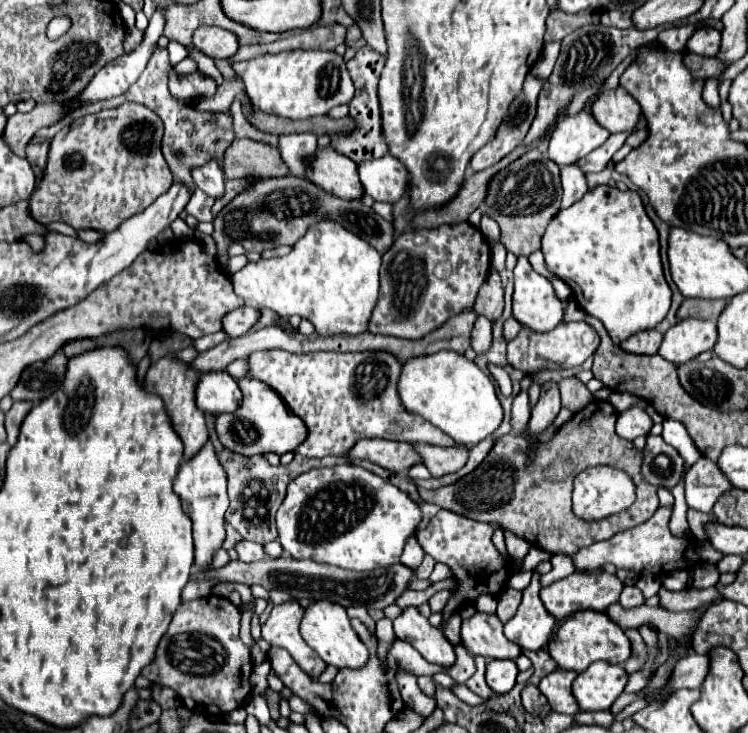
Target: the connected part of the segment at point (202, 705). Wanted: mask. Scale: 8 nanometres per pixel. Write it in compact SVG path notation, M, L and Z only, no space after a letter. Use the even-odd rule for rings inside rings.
M208 596L208 598L196 598L190 602L180 604L176 610L168 632L162 636L156 660L144 668L142 676L146 676L150 682L160 686L170 686L184 702L184 706L192 712L204 712L202 716L224 716L236 708L244 706L246 696L250 694L250 674L252 674L252 656L250 648L240 640L240 610L226 598Z

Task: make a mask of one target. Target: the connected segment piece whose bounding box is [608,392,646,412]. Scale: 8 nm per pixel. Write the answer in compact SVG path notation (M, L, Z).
M612 392L610 396L608 396L608 402L610 404L614 404L614 408L618 410L618 412L622 412L622 410L626 410L626 408L630 408L630 406L642 406L642 408L646 408L646 402L642 402L640 398L636 398L636 396L632 396L632 394L616 394L616 392Z

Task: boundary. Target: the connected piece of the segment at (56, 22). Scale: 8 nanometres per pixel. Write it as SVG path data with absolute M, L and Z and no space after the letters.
M54 18L48 26L48 36L50 38L60 38L64 32L68 32L70 28L70 20L68 18Z

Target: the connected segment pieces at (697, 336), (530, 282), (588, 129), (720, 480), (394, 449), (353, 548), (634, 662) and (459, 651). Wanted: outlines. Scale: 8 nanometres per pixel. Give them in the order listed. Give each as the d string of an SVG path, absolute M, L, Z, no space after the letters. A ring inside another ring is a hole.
M680 320L666 334L658 354L672 362L684 364L698 354L712 350L716 344L716 324L712 320Z
M520 256L514 268L514 318L536 332L548 332L562 322L564 306L548 278L534 272L528 258Z
M586 110L564 118L552 132L548 158L558 166L574 164L608 140L608 132Z
M704 456L690 468L686 476L686 502L700 512L712 512L716 500L732 490L730 480L720 472L718 464Z
M368 438L360 440L356 448L350 450L352 458L366 458L390 472L408 472L414 464L422 464L422 456L414 450L410 442L394 442Z
M332 466L332 468L314 468L288 484L288 494L276 512L276 526L278 526L278 542L282 548L296 560L310 558L320 564L332 564L346 570L374 570L386 568L394 564L404 544L422 522L420 504L414 502L406 492L398 490L396 486L384 482L380 476L364 470L360 466Z
M626 628L624 634L628 636L630 644L632 644L632 656L624 662L624 670L628 674L640 670L644 664L646 664L646 658L648 658L648 648L646 648L646 642L642 640L640 632L638 630L632 630L632 628Z
M456 646L456 664L450 670L444 670L450 674L458 684L464 684L474 674L474 660L472 654L464 646Z

